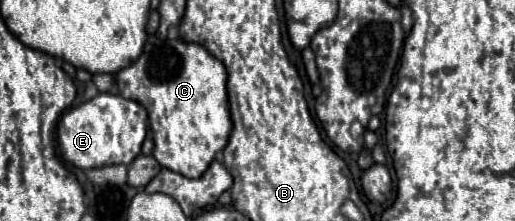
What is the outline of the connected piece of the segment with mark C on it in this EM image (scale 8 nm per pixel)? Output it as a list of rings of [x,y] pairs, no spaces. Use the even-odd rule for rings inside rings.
[[[167,40],[163,42],[163,46],[153,50],[153,54],[141,54],[141,58],[133,66],[117,72],[117,88],[121,96],[139,102],[149,112],[149,122],[155,142],[153,150],[155,160],[163,168],[183,174],[187,178],[199,178],[229,142],[233,120],[229,112],[229,98],[225,84],[227,84],[227,70],[223,62],[213,58],[203,46],[187,44],[183,40]]]

